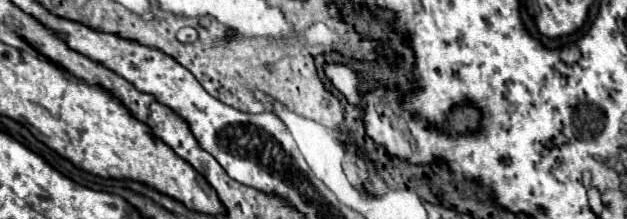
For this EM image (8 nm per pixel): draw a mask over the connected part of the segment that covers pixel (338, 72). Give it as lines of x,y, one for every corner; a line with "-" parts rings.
326,64
324,70
326,76
332,80
332,84
346,96
350,104
360,104
360,96
358,96
360,76
352,74
348,66
340,66
340,64

